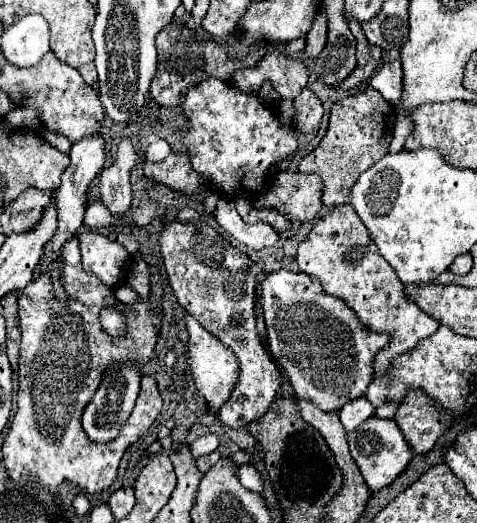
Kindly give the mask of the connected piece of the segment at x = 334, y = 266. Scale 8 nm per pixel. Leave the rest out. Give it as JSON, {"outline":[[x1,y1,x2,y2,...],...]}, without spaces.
{"outline":[[339,205,329,211,329,215,315,221,309,237,299,245,297,263,303,273,319,279,329,295,343,299,365,327,389,335,387,347,383,347,383,351,379,351,373,361,375,379,389,371,397,355,413,349,421,339,433,335,439,329,437,319,429,317,405,295,403,283,399,283,395,271,391,271,387,261,379,255,379,251,375,251,371,235,367,235,367,229,363,223,359,223,359,217,351,205]]}

